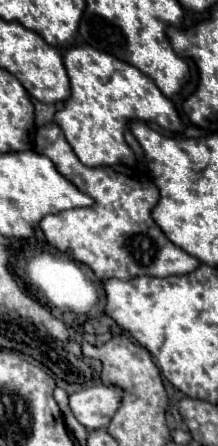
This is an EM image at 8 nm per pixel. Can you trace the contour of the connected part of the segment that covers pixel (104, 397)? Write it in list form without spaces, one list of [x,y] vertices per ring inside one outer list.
[[[96,384],[88,390],[80,390],[78,394],[70,396],[70,408],[80,424],[88,430],[106,428],[122,404],[124,390],[120,386]]]

